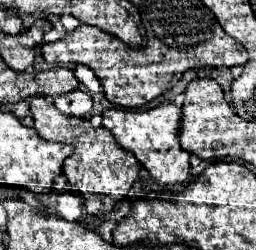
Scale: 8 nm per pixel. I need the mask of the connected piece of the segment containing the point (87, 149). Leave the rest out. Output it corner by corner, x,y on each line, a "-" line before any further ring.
32,97
30,111
34,117
34,129
42,139
70,143
74,147
74,155
70,155
64,161
64,175
71,186
68,192
84,198
85,210
88,214
105,216
118,202
126,198
128,189
138,179
142,165
130,151
118,147
114,135
108,129
104,127
94,129
90,121
82,117
66,117
64,113
56,111
54,103
48,103
44,97

